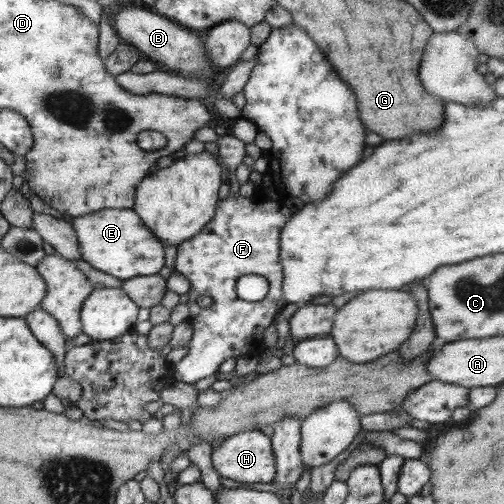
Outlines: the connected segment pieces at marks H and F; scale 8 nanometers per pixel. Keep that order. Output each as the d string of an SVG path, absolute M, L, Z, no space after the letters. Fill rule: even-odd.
M254 429L229 436L220 446L213 448L211 459L214 470L219 476L246 484L272 483L278 472L269 431Z
M230 194L228 197L226 197L226 199L220 200L220 202L218 203L218 207L216 208L215 219L213 219L211 223L209 223L206 228L204 228L204 230L200 231L198 235L194 236L194 238L188 239L186 242L180 243L177 246L177 258L175 260L174 270L186 276L186 278L190 281L190 284L192 284L192 288L190 288L190 290L188 291L188 306L190 312L190 317L188 318L188 320L190 320L190 326L192 326L193 335L190 339L190 342L187 344L188 352L186 352L186 356L184 356L184 358L182 358L180 362L176 362L172 365L176 381L182 381L188 384L195 384L196 382L198 382L198 380L206 378L206 376L212 376L212 374L219 374L219 366L222 364L222 362L224 362L224 360L228 360L228 358L234 358L237 360L241 357L259 357L267 349L266 344L264 343L264 337L262 337L262 333L264 332L264 330L266 330L266 328L268 328L268 326L270 326L271 323L273 323L276 314L278 314L281 309L285 307L288 303L288 300L283 296L283 267L280 263L280 236L282 234L284 226L288 224L289 220L290 210L288 210L288 208L284 208L284 206L282 206L282 202L279 202L278 200L275 201L267 198L265 201L257 202L256 200L241 195L236 195L235 198ZM245 274L257 274L260 276L264 276L264 278L268 280L269 291L268 294L261 301L256 303L246 302L236 294L235 284L237 283L237 280L240 278L240 276L244 276ZM201 296L209 296L212 299L212 304L208 307L200 307L197 300Z

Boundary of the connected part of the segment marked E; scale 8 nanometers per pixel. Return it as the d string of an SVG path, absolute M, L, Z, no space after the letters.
M108 208L82 217L74 217L71 224L79 239L80 259L110 276L127 281L137 276L159 274L164 266L163 241L144 225L142 218L134 210Z

